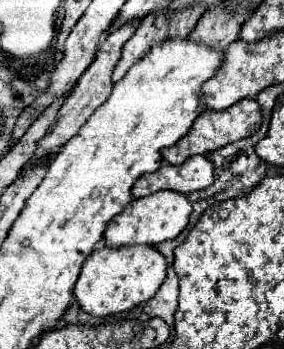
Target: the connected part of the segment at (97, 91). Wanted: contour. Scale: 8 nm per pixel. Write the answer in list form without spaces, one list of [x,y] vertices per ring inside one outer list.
[[[135,18],[135,20],[129,20],[129,22],[125,22],[125,24],[117,26],[117,28],[113,28],[113,32],[111,32],[111,30],[107,32],[105,40],[99,44],[99,50],[97,50],[97,56],[95,56],[93,64],[83,72],[83,76],[81,76],[79,82],[75,84],[73,92],[67,96],[65,104],[63,104],[61,110],[59,110],[57,122],[55,122],[55,124],[51,126],[51,130],[41,138],[39,146],[37,146],[37,152],[35,152],[35,156],[29,160],[29,164],[37,162],[37,160],[41,160],[41,158],[45,158],[45,156],[49,156],[51,152],[57,152],[71,136],[75,136],[75,134],[79,132],[79,128],[87,122],[87,118],[109,98],[111,88],[113,88],[111,74],[113,74],[113,70],[115,70],[115,66],[117,66],[117,62],[119,62],[119,58],[121,58],[121,48],[123,48],[123,44],[133,36],[133,32],[135,32],[135,28],[139,26],[139,22],[141,22],[141,20]]]

